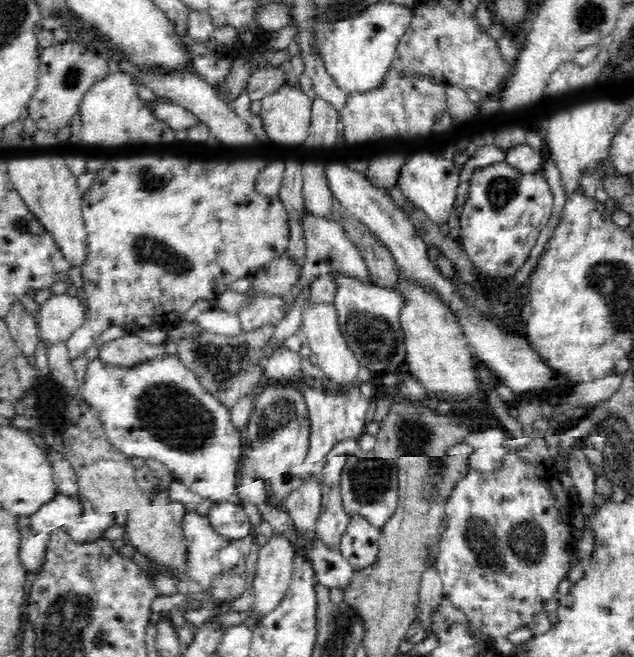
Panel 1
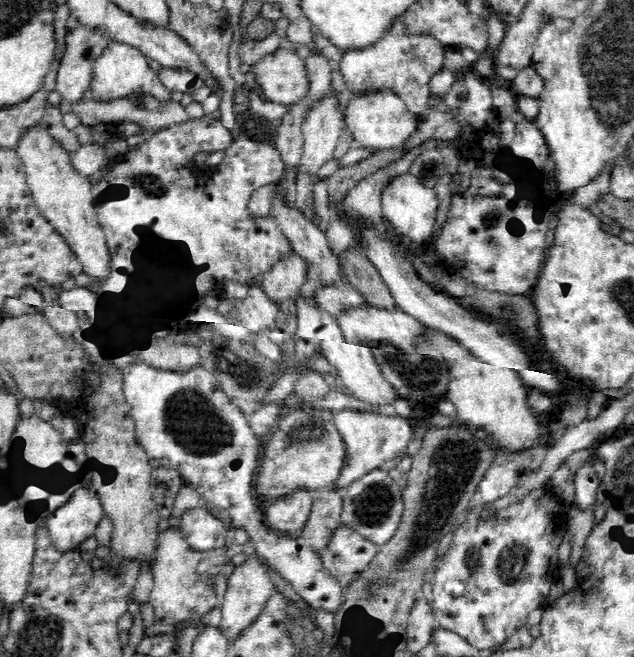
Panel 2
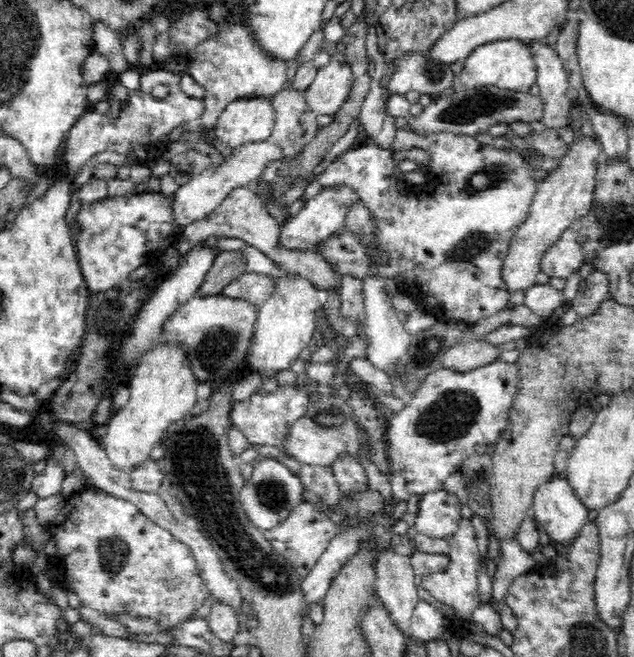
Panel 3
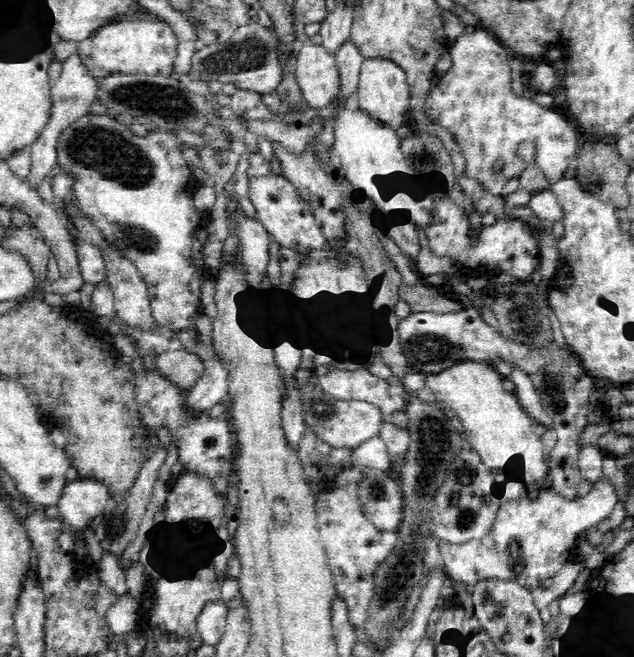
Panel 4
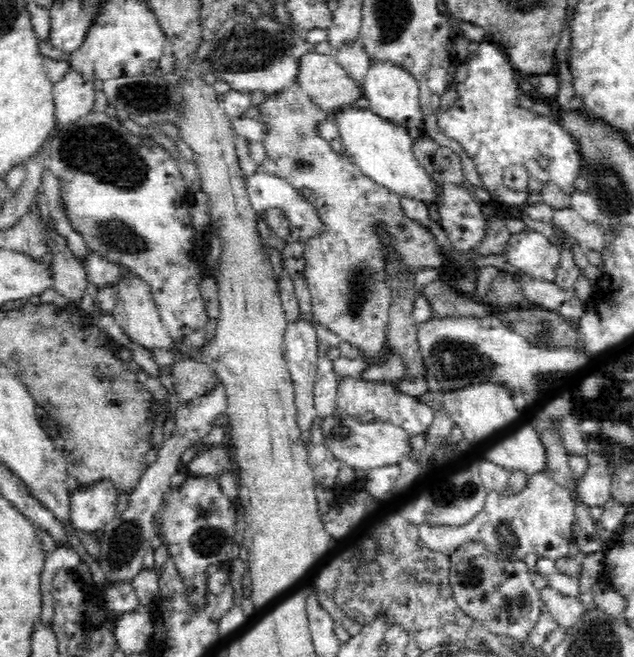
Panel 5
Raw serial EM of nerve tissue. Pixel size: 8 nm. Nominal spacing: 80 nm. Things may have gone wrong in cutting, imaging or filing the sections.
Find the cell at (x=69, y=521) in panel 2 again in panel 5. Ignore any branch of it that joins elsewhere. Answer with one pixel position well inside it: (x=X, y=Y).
(x=92, y=506)

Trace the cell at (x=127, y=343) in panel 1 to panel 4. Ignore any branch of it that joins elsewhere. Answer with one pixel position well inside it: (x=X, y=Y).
(x=182, y=368)

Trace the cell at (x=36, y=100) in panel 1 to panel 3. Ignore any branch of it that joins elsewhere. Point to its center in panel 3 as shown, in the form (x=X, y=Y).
(x=552, y=79)

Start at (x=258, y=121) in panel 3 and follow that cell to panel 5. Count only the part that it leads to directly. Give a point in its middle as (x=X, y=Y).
(x=392, y=92)

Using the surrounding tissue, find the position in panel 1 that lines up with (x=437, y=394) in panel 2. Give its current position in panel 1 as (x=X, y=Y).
(x=397, y=363)

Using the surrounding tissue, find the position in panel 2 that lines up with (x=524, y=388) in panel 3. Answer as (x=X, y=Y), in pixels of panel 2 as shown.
(x=125, y=396)

